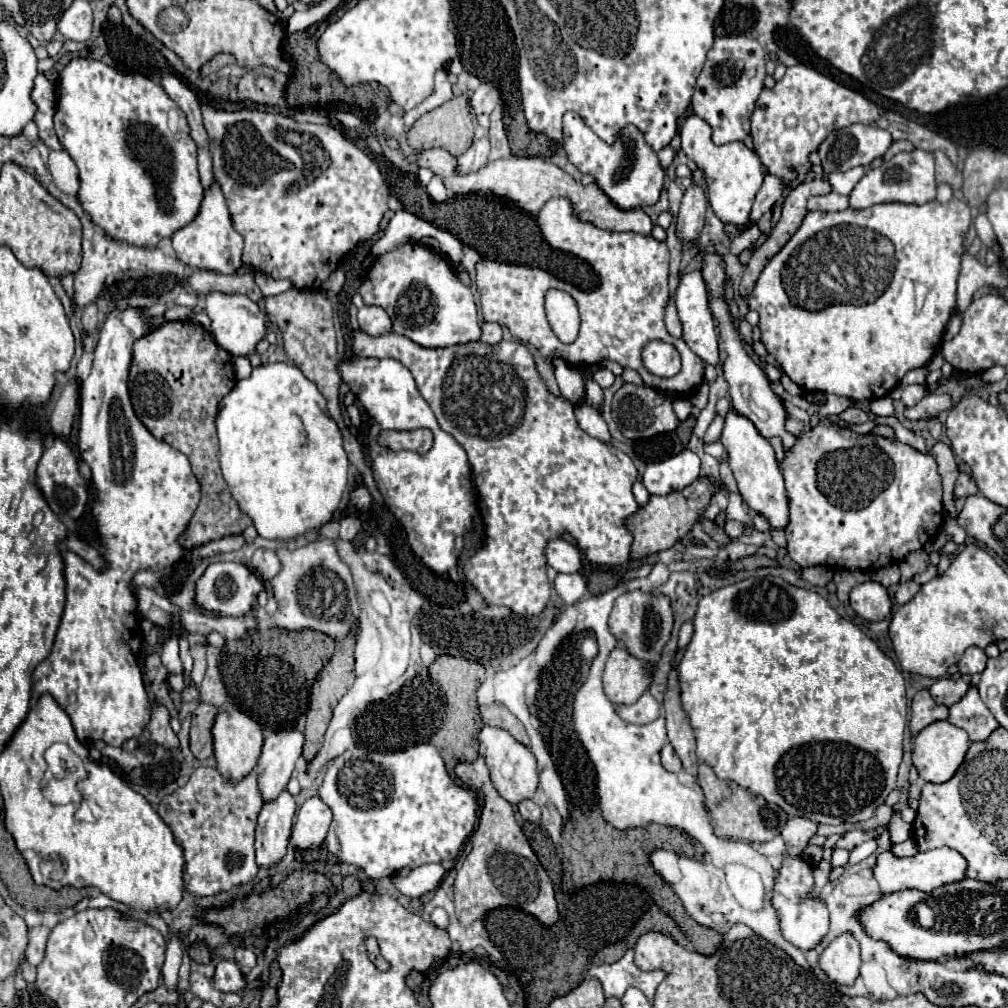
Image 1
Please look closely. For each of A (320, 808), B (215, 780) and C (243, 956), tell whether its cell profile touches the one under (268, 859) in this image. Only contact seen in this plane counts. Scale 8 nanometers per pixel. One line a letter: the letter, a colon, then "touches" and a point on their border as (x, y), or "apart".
A: touches (290, 833)
B: touches (254, 836)
C: apart

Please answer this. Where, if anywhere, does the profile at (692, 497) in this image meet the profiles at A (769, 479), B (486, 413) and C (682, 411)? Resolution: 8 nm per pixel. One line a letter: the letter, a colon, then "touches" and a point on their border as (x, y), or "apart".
A: apart
B: touches (630, 532)
C: apart

